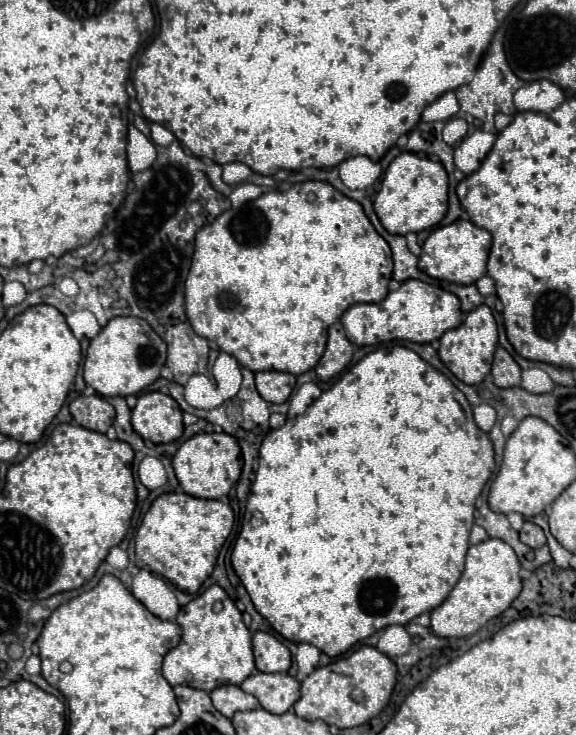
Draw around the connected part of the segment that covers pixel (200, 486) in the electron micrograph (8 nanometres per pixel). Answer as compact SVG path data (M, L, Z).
M198 432L186 440L172 458L172 466L182 490L190 496L202 499L219 499L230 492L242 470L242 454L236 438L226 432Z

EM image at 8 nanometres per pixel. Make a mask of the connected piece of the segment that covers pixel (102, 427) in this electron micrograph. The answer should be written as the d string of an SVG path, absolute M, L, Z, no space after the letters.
M78 396L70 402L70 414L74 416L74 422L80 426L94 430L94 432L106 432L108 426L114 422L114 408L110 402L106 402L102 396Z

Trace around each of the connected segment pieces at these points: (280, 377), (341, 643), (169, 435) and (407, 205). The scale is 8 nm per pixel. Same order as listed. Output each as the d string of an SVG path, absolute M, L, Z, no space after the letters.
M258 372L256 374L256 390L260 396L268 402L282 404L292 394L292 388L296 386L296 376L288 372Z
M388 346L388 348L380 348L368 356L364 356L358 364L354 364L332 388L328 388L304 414L300 416L294 416L294 418L288 418L280 428L272 430L264 440L262 440L262 446L260 446L260 458L258 458L258 469L256 470L256 478L252 482L252 488L246 502L246 514L244 514L244 522L242 522L242 532L236 540L236 546L234 546L234 552L232 552L232 566L238 574L238 578L242 580L244 588L248 590L256 610L272 624L272 628L284 636L286 640L290 642L308 642L308 644L314 644L318 650L322 650L324 654L328 656L340 656L340 654L346 654L356 642L372 636L374 632L390 626L390 624L408 624L412 618L424 614L424 612L430 612L434 610L436 606L440 606L444 602L444 598L448 596L448 592L454 588L454 584L458 582L462 570L464 570L464 556L468 552L468 534L470 534L470 528L474 524L474 504L476 504L476 498L480 496L484 484L488 482L488 478L492 476L494 472L494 450L492 450L492 442L488 438L486 432L480 432L480 428L474 424L474 418L472 418L472 406L468 404L466 396L442 374L438 372L434 366L430 366L426 360L422 360L414 350L410 348L404 348L404 346Z
M144 392L138 396L138 404L132 410L132 426L144 440L167 444L178 440L184 432L182 410L168 394Z
M402 152L384 172L382 188L374 200L374 210L390 234L404 236L408 232L436 226L448 210L448 174L444 166L430 158L420 158L414 152Z

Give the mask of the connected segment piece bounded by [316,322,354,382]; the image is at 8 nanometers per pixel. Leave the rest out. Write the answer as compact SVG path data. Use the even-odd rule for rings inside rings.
M340 322L332 324L328 330L328 341L324 354L316 366L316 374L322 382L335 379L352 360L352 344L344 334L344 328Z

